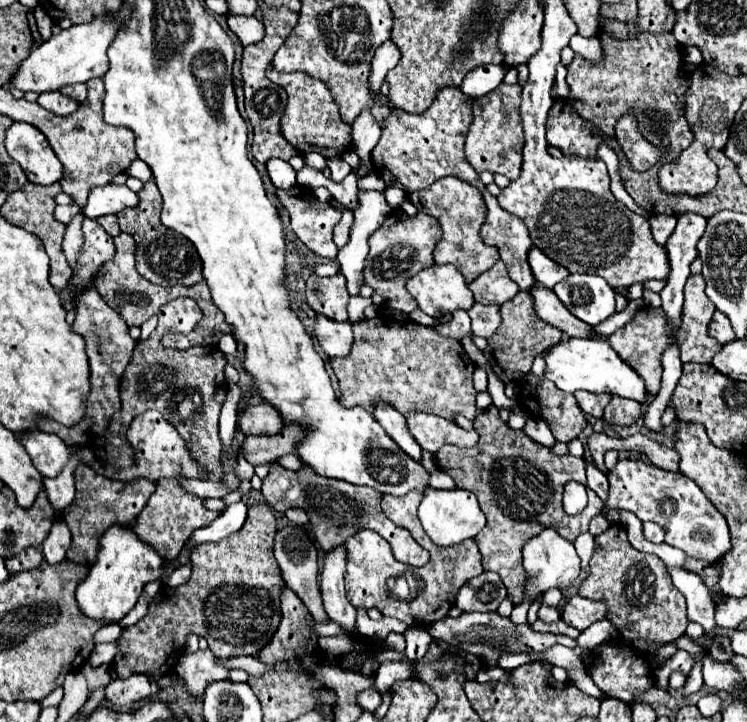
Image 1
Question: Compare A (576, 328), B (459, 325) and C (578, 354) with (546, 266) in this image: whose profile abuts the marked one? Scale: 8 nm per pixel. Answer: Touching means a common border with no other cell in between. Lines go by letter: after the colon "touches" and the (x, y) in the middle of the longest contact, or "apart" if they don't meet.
A: touches (544, 286)
B: apart
C: apart

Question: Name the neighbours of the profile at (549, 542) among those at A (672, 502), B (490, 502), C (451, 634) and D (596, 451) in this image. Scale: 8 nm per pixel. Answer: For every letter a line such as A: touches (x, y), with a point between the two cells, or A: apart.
A: apart
B: touches (521, 556)
C: touches (515, 623)
D: apart

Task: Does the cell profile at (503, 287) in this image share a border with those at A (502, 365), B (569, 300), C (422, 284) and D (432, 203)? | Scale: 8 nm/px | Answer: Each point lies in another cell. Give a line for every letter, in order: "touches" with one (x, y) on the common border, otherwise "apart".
A: touches (510, 298)
B: apart
C: touches (471, 292)
D: touches (484, 272)

